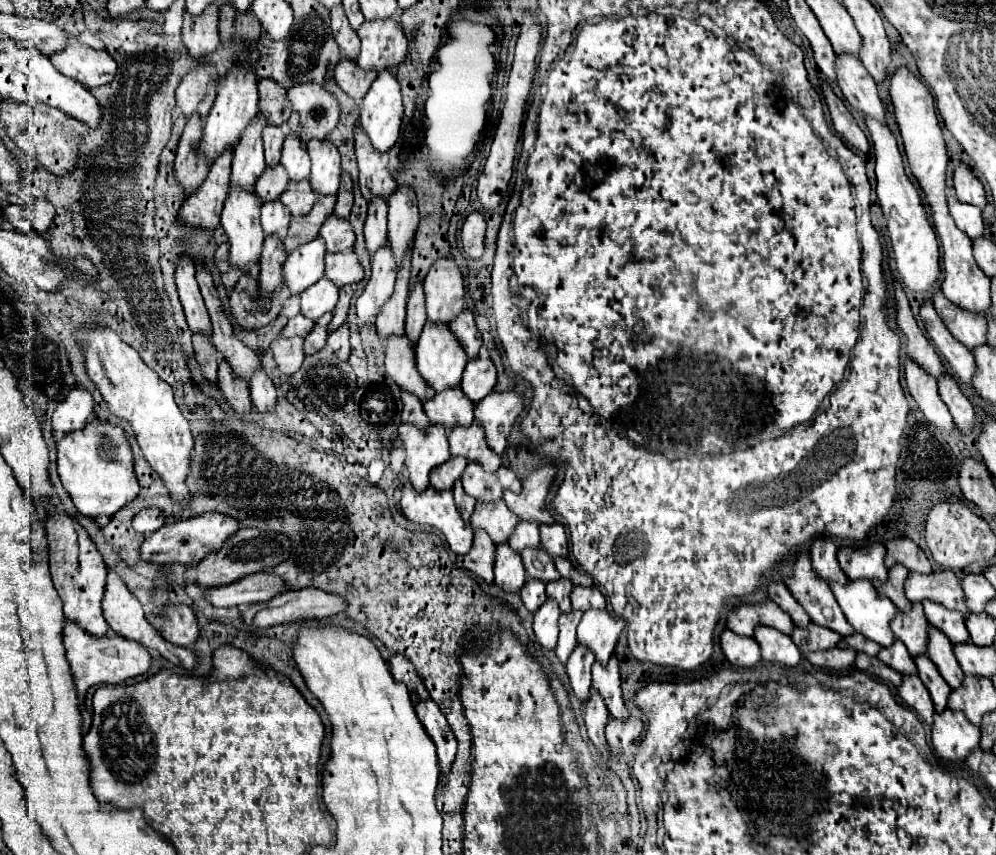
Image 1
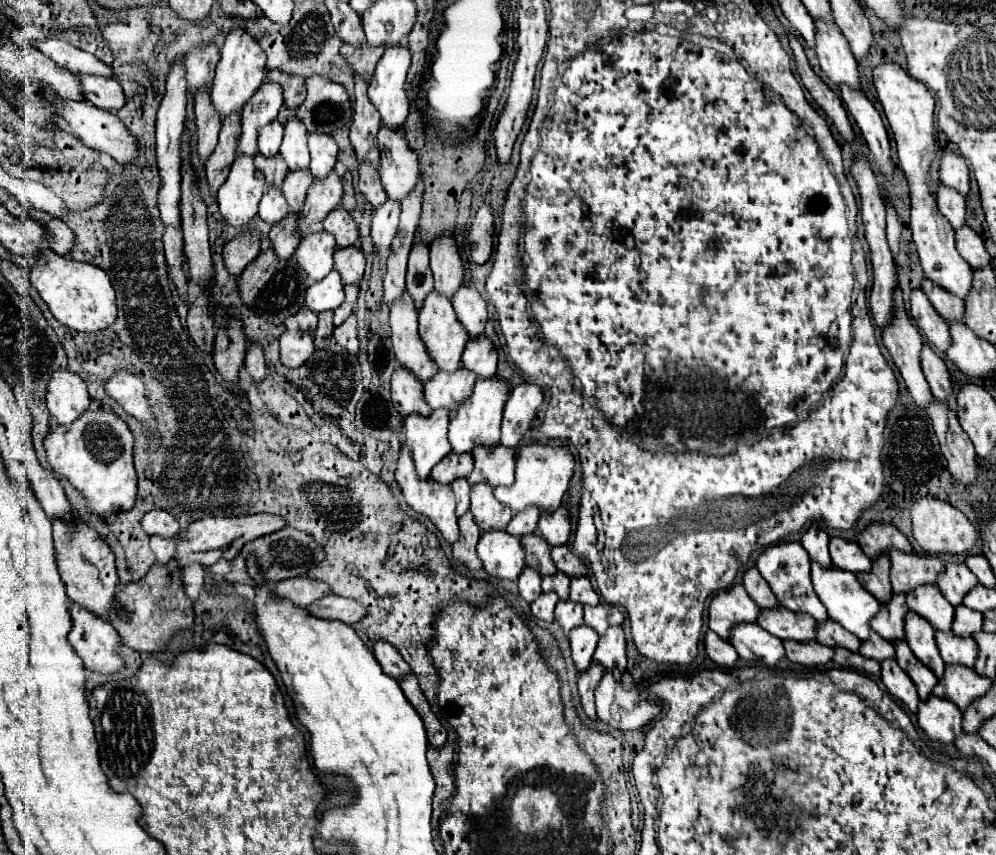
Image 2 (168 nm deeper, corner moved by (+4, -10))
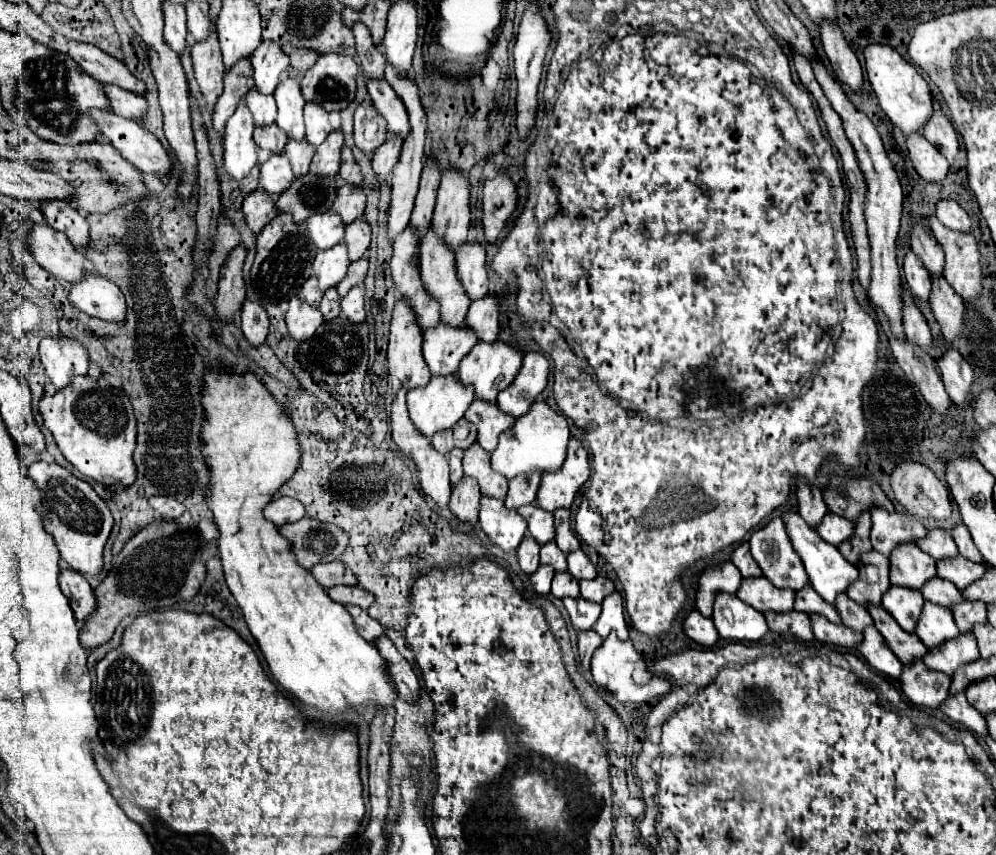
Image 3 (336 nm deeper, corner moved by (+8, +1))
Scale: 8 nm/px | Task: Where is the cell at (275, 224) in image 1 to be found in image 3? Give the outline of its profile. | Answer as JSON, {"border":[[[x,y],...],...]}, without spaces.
{"border":[[[273,155],[269,161],[261,165],[259,185],[263,191],[271,195],[273,201],[279,199],[279,195],[291,185],[291,181],[293,181],[293,173],[285,155]]]}

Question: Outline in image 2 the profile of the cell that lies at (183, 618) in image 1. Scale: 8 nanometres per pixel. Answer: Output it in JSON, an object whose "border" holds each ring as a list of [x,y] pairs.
{"border":[[[173,558],[167,564],[153,564],[143,578],[135,576],[133,582],[129,582],[115,594],[115,598],[127,612],[127,618],[123,620],[113,612],[109,622],[119,632],[121,644],[133,650],[161,652],[167,648],[173,632],[177,632],[179,628],[189,628],[193,624],[193,602],[185,594],[179,562],[175,562]]]}

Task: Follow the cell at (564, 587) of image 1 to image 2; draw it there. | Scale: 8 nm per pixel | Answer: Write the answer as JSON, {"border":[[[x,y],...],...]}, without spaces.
{"border":[[[557,572],[553,576],[545,576],[543,578],[543,590],[555,590],[557,596],[563,600],[563,598],[569,598],[569,576],[563,574],[563,572]]]}

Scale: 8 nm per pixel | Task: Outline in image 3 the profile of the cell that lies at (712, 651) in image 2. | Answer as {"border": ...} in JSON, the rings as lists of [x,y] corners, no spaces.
{"border":[[[691,611],[683,623],[685,633],[703,647],[713,647],[719,643],[719,633],[715,631],[715,625],[711,619],[699,615],[699,611]]]}

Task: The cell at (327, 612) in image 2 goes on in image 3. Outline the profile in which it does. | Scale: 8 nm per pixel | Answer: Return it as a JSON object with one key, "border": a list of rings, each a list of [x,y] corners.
{"border":[[[337,585],[337,587],[331,587],[329,591],[329,597],[341,605],[357,605],[361,609],[369,609],[369,605],[373,603],[373,595],[367,593],[365,589],[361,587],[345,587],[345,585]]]}

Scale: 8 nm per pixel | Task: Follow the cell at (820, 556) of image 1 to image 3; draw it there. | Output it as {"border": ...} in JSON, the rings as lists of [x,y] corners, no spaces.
{"border":[[[799,483],[797,485],[797,499],[799,499],[799,515],[805,519],[805,523],[809,527],[817,529],[821,519],[827,513],[827,505],[823,501],[821,489],[807,485],[807,483]]]}

